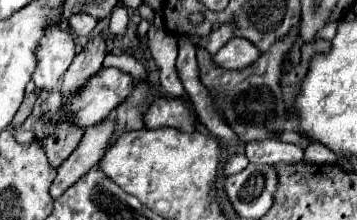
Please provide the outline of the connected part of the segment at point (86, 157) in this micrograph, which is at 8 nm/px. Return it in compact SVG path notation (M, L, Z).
M107 118L105 122L85 130L83 140L77 146L77 150L69 156L69 160L65 160L57 168L57 178L53 180L53 184L49 188L49 194L51 194L53 200L57 200L83 174L87 174L93 166L97 166L97 162L103 158L105 148L107 148L107 144L111 140L113 126L115 126L115 120Z

